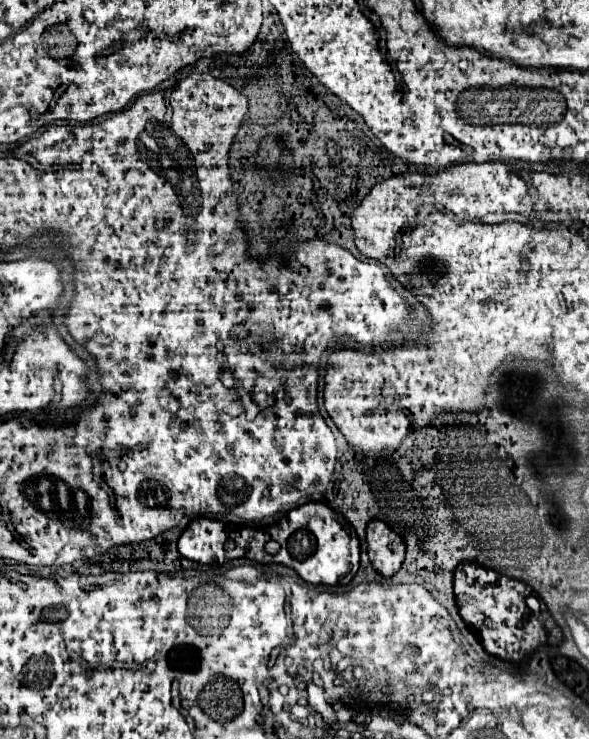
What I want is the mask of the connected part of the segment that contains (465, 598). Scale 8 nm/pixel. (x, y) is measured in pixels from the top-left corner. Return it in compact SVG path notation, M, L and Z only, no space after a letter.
M467 562L461 568L457 568L453 578L453 592L459 614L465 620L465 624L477 630L479 642L489 654L499 656L503 660L519 662L527 658L543 642L545 634L555 630L555 620L549 612L537 612L535 616L527 608L525 598L531 594L529 584L487 570L481 564Z

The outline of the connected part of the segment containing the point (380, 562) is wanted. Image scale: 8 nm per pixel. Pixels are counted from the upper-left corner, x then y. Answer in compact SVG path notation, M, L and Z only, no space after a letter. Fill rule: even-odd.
M371 520L367 526L367 552L373 568L383 576L393 576L405 560L405 542L385 522Z

